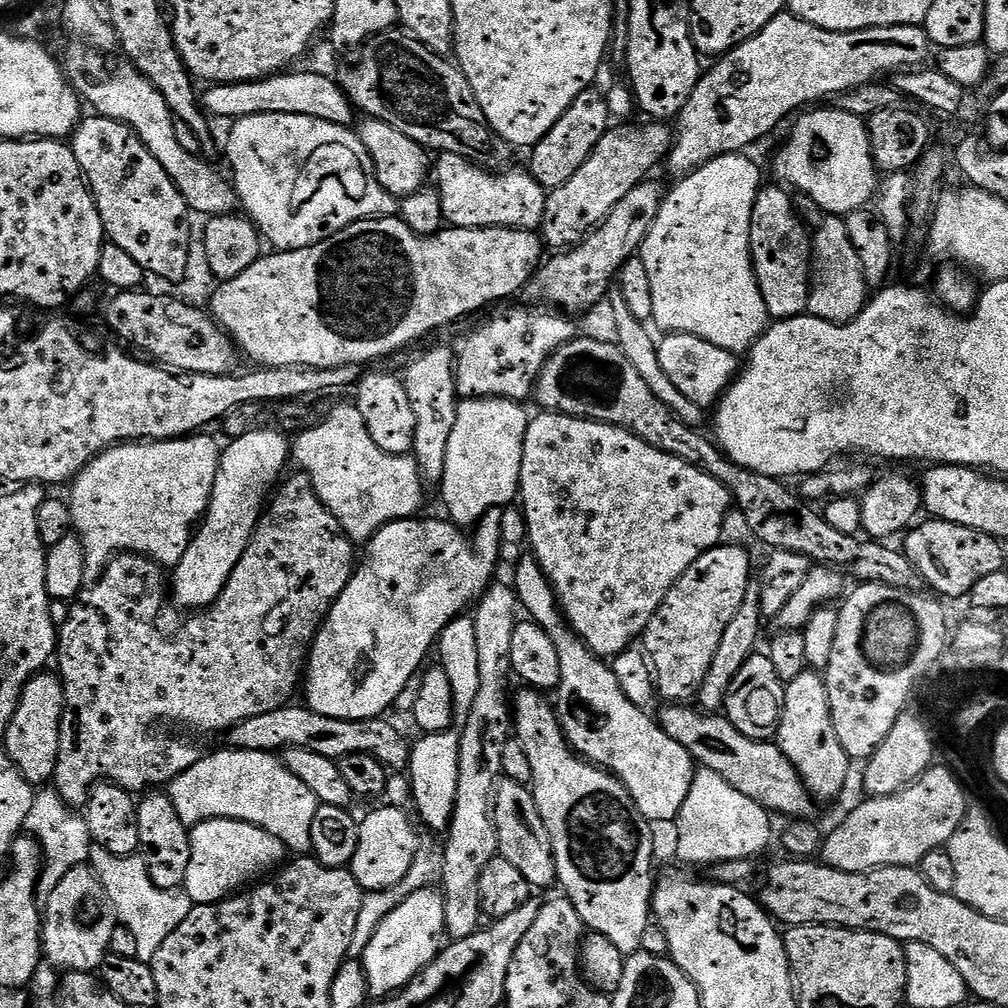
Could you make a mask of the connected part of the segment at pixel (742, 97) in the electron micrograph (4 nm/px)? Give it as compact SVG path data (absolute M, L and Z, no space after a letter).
M791 14L778 15L757 36L751 36L737 48L724 53L709 72L707 69L701 75L698 86L694 86L694 94L690 94L690 102L686 102L678 117L680 126L675 127L666 165L676 178L683 178L714 158L729 156L731 152L743 153L751 144L770 135L791 112L799 113L809 106L819 105L827 101L824 100L827 96L835 98L846 90L854 90L854 86L871 84L897 72L919 69L927 65L924 63L931 52L933 55L932 41L923 27L914 24L857 32L827 32Z

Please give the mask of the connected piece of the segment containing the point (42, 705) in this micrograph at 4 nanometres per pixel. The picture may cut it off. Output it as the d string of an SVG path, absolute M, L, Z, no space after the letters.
M45 670L24 687L18 710L2 741L6 754L33 786L44 786L55 777L60 753L60 727L64 724L64 682Z

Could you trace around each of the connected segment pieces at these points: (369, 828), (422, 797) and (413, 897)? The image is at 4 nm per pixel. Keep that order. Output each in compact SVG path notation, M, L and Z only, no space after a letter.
M383 806L376 808L368 817L360 820L358 834L358 850L354 850L354 858L350 870L365 893L390 892L403 885L416 854L422 847L422 841L416 837L416 828L400 806Z
M449 730L433 732L419 737L420 744L413 743L406 775L412 782L414 808L424 815L424 820L436 832L447 833L452 826L452 815L458 798L458 754L460 732Z
M429 886L409 893L404 899L378 925L376 933L367 937L362 963L368 978L369 997L383 998L399 992L421 970L430 966L441 948L445 947L448 927L443 891Z

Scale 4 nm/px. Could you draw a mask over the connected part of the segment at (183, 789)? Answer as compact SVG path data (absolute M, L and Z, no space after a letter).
M227 750L205 755L190 770L178 774L170 785L173 800L201 800L204 804L220 804L219 819L250 822L282 841L292 854L312 852L310 830L314 814L321 803L316 795L284 765L279 755L271 752Z

